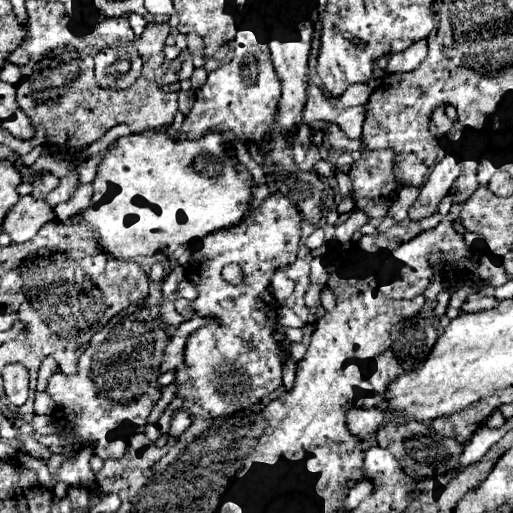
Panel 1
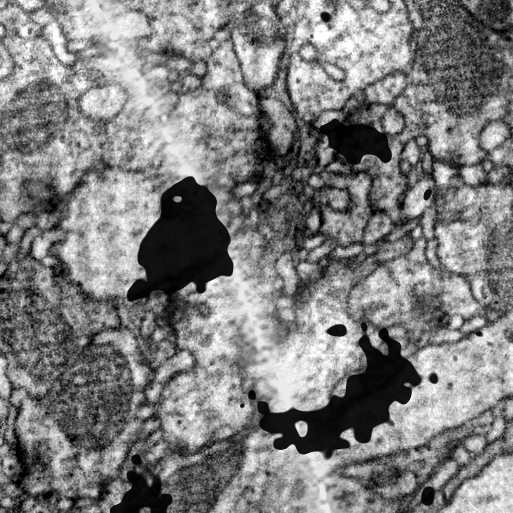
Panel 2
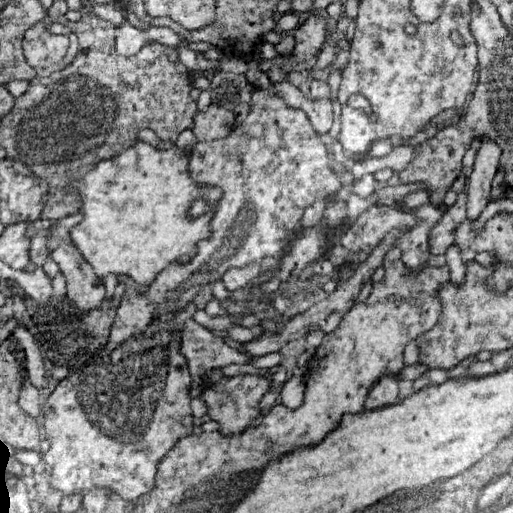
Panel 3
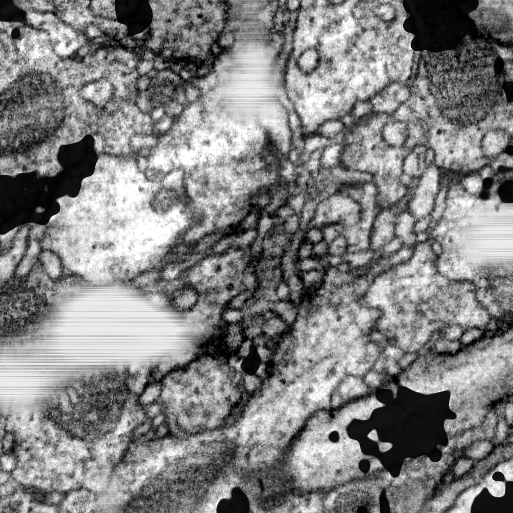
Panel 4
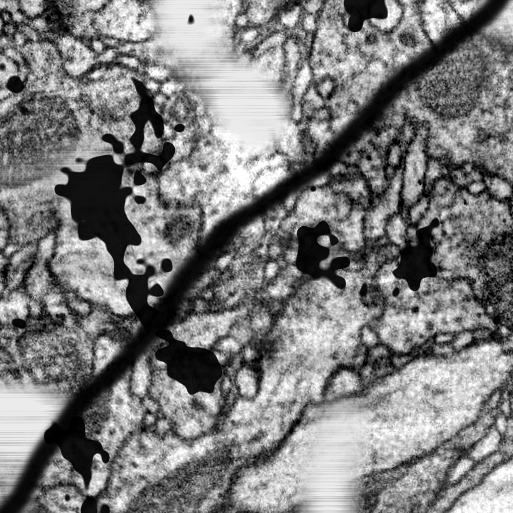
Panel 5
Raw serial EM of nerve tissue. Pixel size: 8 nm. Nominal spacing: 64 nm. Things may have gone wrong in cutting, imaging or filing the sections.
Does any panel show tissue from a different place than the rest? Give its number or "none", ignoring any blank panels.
none

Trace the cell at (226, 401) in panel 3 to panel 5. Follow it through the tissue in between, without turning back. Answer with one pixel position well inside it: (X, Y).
(190, 400)

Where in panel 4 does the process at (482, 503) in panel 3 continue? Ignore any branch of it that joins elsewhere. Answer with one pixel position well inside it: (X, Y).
(463, 466)

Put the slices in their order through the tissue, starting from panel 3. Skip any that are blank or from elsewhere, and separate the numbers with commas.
3, 5, 4, 2, 1

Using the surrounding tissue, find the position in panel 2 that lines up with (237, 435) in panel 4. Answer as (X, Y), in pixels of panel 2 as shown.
(241, 444)

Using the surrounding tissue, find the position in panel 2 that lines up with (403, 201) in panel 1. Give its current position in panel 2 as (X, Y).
(374, 230)

